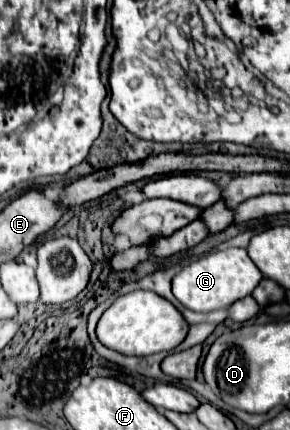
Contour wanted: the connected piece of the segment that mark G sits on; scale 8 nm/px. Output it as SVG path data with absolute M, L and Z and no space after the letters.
M229 247L229 249L210 251L199 257L197 261L183 267L173 277L173 295L175 299L191 309L191 311L215 311L229 307L233 301L251 295L257 283L263 279L261 271L249 259L245 249Z

